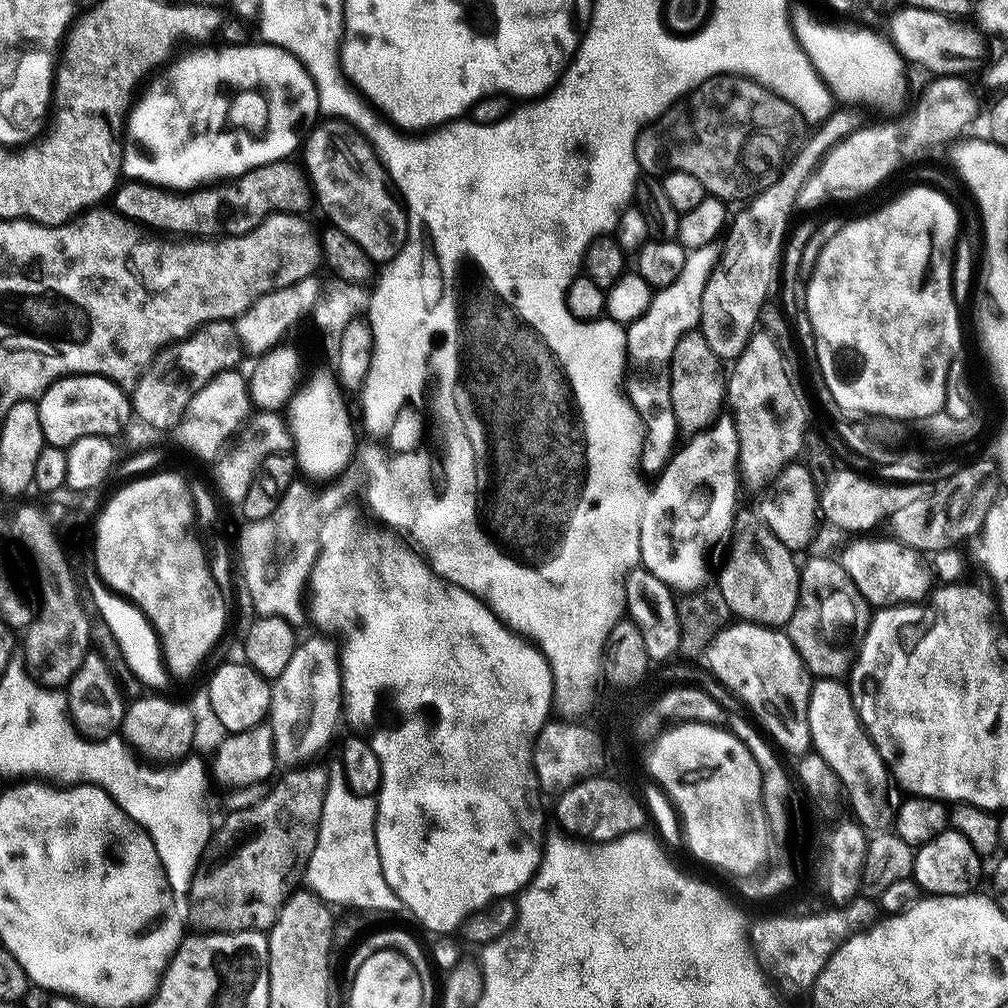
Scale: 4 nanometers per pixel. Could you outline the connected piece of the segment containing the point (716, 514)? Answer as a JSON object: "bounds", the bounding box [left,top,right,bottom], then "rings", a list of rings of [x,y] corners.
{"bounds":[640,414,740,590],"rings":[[[724,414],[716,418],[703,428],[701,432],[695,433],[691,437],[689,444],[681,443],[679,447],[673,451],[672,459],[665,466],[664,471],[659,473],[656,485],[651,485],[650,491],[647,493],[644,501],[644,509],[640,512],[640,564],[650,570],[650,574],[654,574],[654,578],[662,578],[662,582],[666,582],[669,588],[673,590],[695,590],[705,587],[708,576],[708,547],[715,542],[716,536],[727,537],[732,530],[732,522],[736,518],[738,505],[736,505],[736,476],[738,480],[738,465],[740,463],[740,447],[738,446],[738,434],[736,426],[731,415]]]}

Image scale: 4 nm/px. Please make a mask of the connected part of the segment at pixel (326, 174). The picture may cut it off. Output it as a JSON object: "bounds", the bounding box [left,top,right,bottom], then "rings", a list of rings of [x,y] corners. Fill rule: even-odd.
{"bounds":[302,118,408,262],"rings":[[[324,118],[321,121],[321,124],[309,136],[307,133],[302,144],[302,153],[304,152],[302,168],[306,173],[306,180],[310,185],[315,203],[317,205],[320,203],[321,210],[328,212],[329,218],[332,219],[329,221],[335,227],[341,228],[347,236],[351,236],[352,241],[361,250],[376,258],[381,256],[384,262],[391,261],[408,238],[408,222],[405,209],[398,203],[398,196],[396,200],[397,193],[388,192],[390,184],[385,179],[386,173],[381,157],[377,156],[376,149],[365,140],[363,132],[344,120]]]}

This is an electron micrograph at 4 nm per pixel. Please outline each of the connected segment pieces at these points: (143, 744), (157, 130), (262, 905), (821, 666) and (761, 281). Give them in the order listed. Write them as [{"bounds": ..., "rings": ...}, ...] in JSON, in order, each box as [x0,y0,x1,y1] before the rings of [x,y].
[{"bounds":[122,694,196,762],"rings":[[[144,694],[136,701],[129,703],[124,709],[122,725],[123,739],[128,741],[129,748],[135,750],[141,757],[152,762],[179,762],[193,751],[192,743],[196,740],[196,716],[188,704],[180,700],[171,700],[168,694]]]},{"bounds":[122,42,306,190],"rings":[[[267,42],[259,43],[194,52],[177,62],[168,92],[135,103],[126,125],[128,141],[122,165],[129,181],[159,184],[169,190],[192,190],[217,178],[235,178],[250,168],[287,161],[291,157],[288,155],[301,147],[306,69],[289,52]]]},{"bounds":[186,762,330,934],"rings":[[[308,762],[303,766],[292,766],[287,769],[288,772],[264,797],[261,798],[257,804],[241,806],[235,810],[227,813],[228,817],[224,820],[224,825],[215,829],[214,835],[209,843],[208,851],[204,853],[204,859],[200,861],[199,868],[196,869],[194,878],[192,879],[192,889],[188,891],[186,903],[188,903],[188,912],[186,908],[186,916],[190,921],[193,929],[199,930],[204,934],[211,934],[213,932],[264,932],[271,929],[275,924],[280,911],[284,909],[284,904],[288,901],[289,896],[292,895],[294,889],[297,887],[296,876],[303,877],[308,867],[308,859],[316,845],[316,835],[320,829],[320,819],[322,818],[322,806],[326,798],[326,790],[328,789],[328,778],[330,775],[329,769],[323,768],[317,762]]]},{"bounds":[786,556,871,677],"rings":[[[812,556],[808,561],[803,561],[798,606],[786,625],[786,631],[794,650],[798,650],[805,668],[813,677],[847,677],[854,653],[871,620],[870,605],[866,598],[862,598],[858,586],[854,586],[839,559]]]},{"bounds":[698,150,821,362],"rings":[[[798,150],[792,161],[782,170],[778,182],[774,186],[766,186],[758,195],[743,205],[740,213],[731,217],[726,228],[726,235],[720,244],[720,257],[706,282],[706,290],[702,290],[702,310],[700,311],[700,323],[698,331],[704,335],[706,342],[710,342],[710,350],[720,357],[721,361],[732,362],[742,354],[746,342],[757,331],[756,319],[768,300],[768,291],[772,288],[772,279],[775,281],[778,276],[778,269],[782,263],[782,253],[786,243],[786,237],[790,232],[788,218],[796,208],[798,190],[806,182],[806,178],[816,169],[821,160],[816,157],[812,150]]]}]

